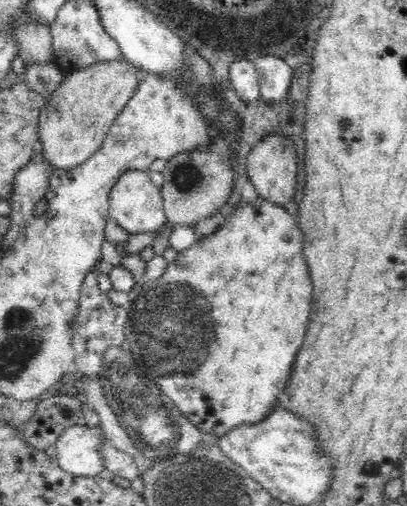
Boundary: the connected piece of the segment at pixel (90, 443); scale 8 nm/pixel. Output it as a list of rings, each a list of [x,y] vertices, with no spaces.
[[[75,424],[64,429],[56,441],[57,462],[63,470],[81,477],[98,476],[103,469],[103,441],[106,435],[100,424]]]

